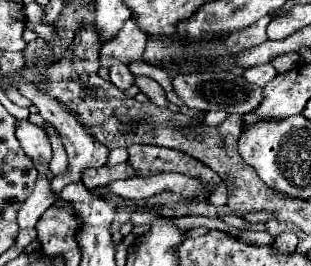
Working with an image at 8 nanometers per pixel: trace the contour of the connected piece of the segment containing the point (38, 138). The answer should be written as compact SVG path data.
M18 121L16 137L20 139L20 145L24 147L24 153L34 161L36 169L40 173L48 173L48 163L52 159L52 147L48 141L48 135L38 125L32 125L30 121Z

